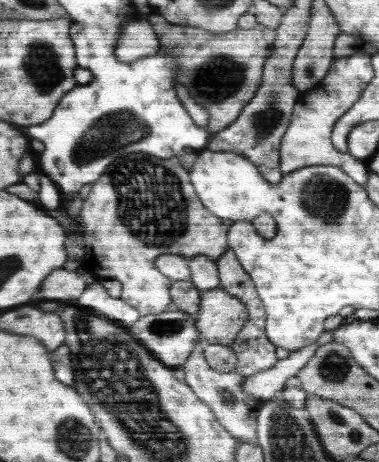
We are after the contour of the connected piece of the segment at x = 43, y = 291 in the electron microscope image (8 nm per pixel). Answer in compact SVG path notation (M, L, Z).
M59 268L53 270L40 284L39 290L35 292L37 299L45 301L63 301L76 303L81 293L87 286L97 283L99 280L87 271L83 275L76 272Z

